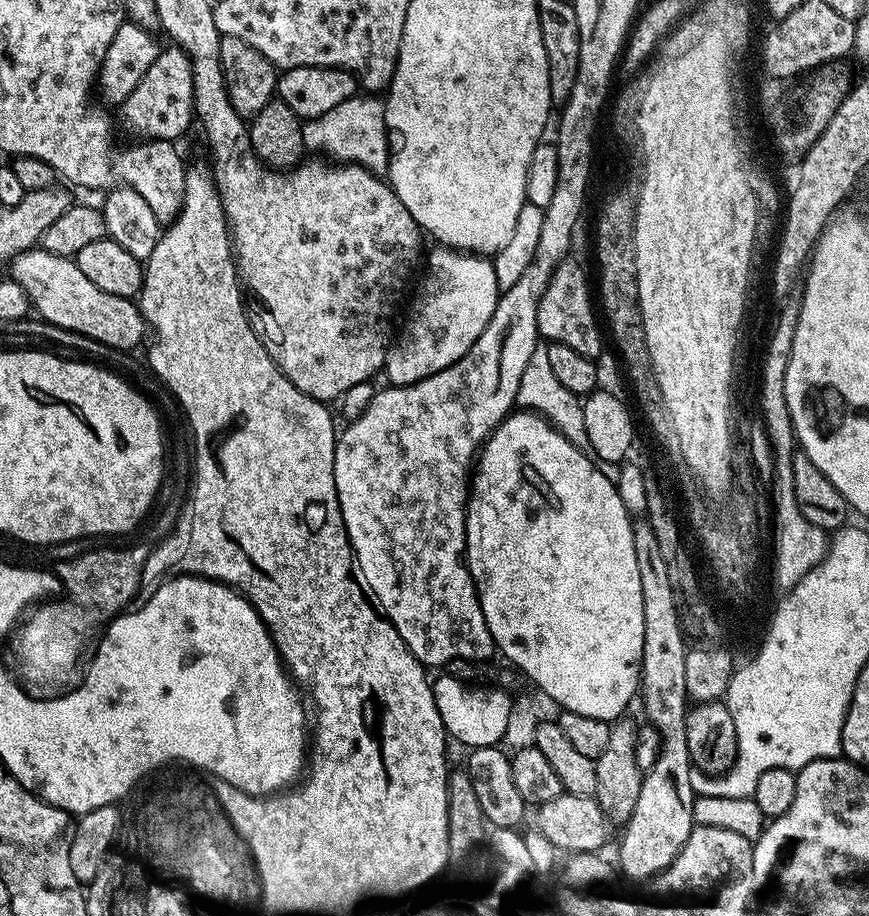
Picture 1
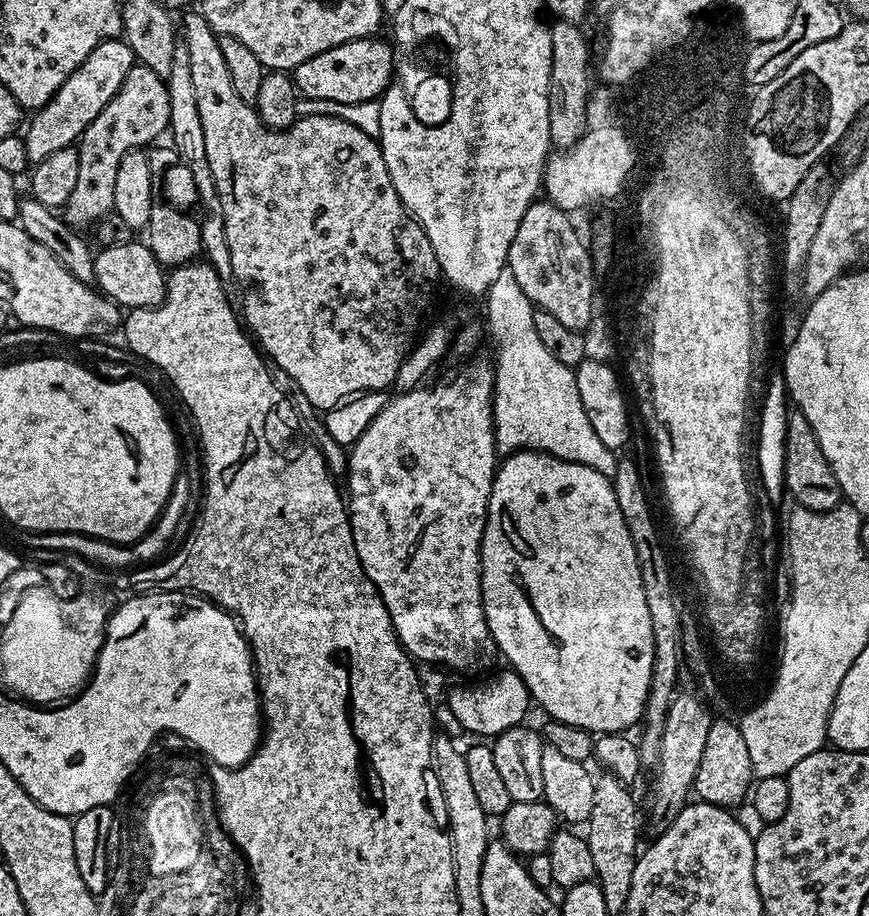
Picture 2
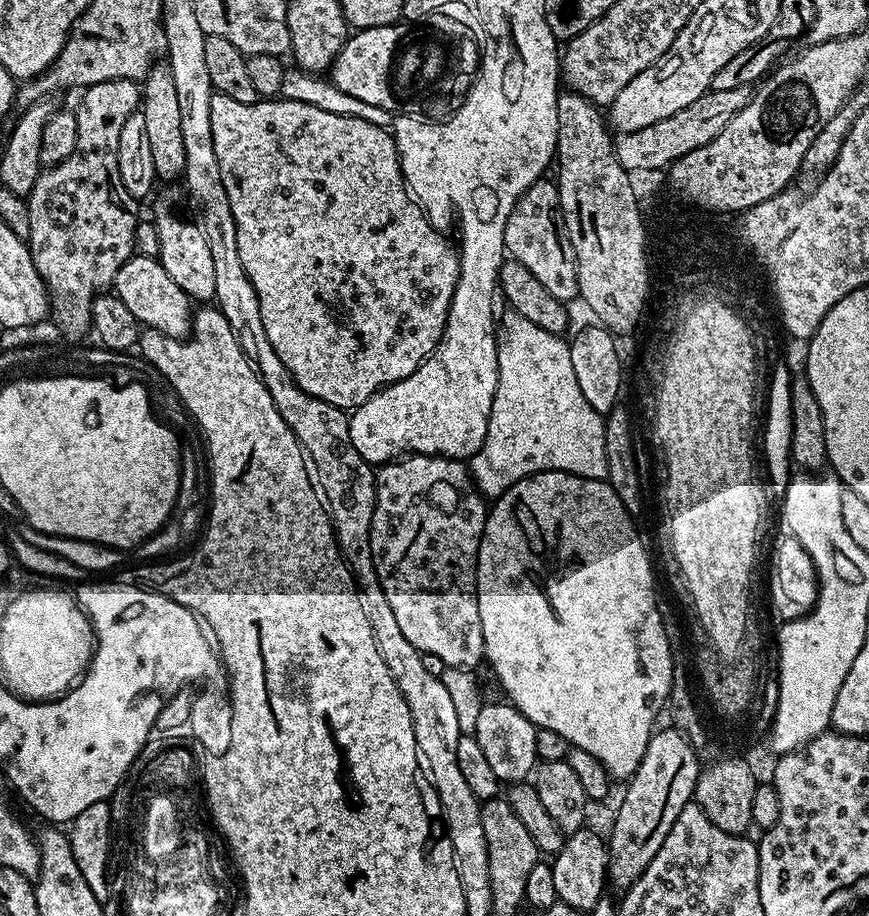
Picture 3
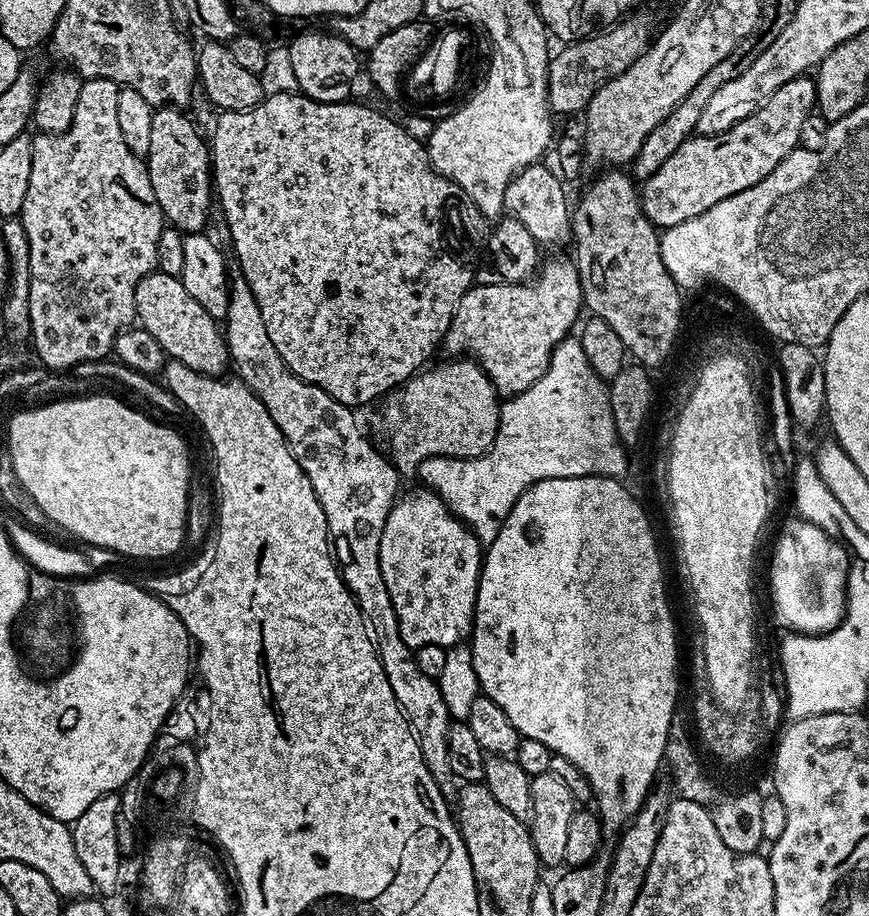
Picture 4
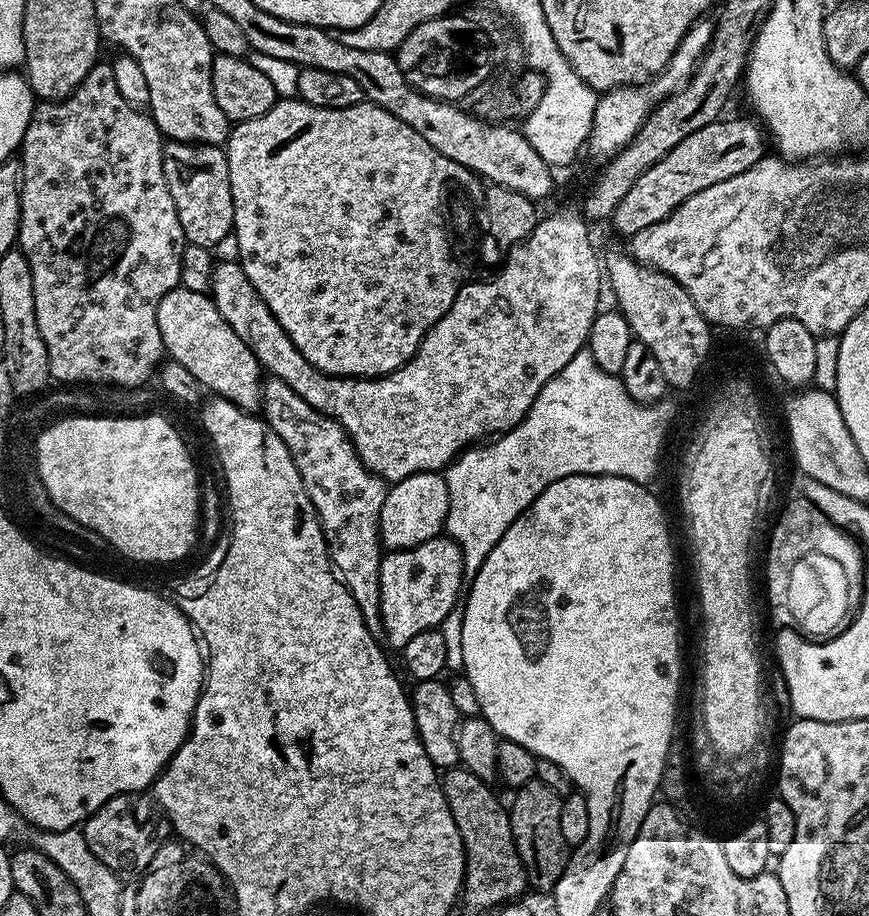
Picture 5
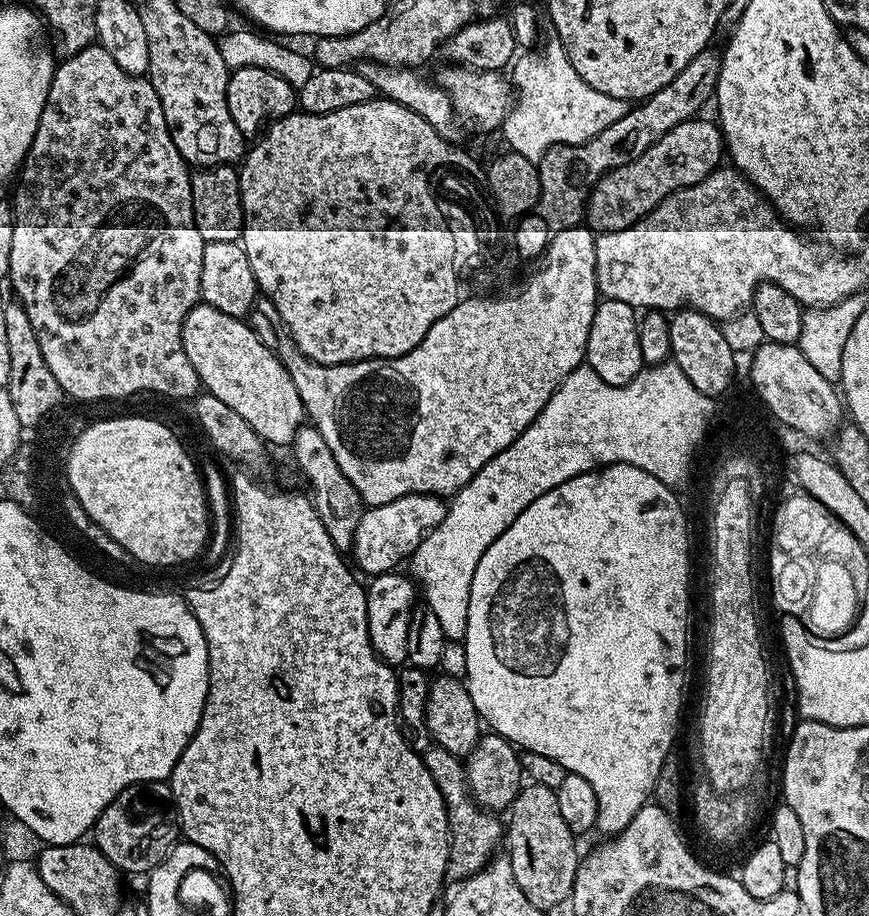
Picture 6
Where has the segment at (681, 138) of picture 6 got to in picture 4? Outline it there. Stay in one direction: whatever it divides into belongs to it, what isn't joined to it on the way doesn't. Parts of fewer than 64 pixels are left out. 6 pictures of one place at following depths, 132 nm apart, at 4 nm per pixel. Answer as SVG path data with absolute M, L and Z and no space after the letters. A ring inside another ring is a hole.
M807 75L797 76L795 80L786 82L786 86L774 90L774 94L759 110L738 122L730 130L717 136L689 136L686 142L682 142L682 146L678 146L678 150L674 150L670 158L666 158L666 162L662 162L662 166L658 166L658 170L654 170L649 180L643 181L638 199L646 218L658 230L678 226L678 222L698 218L698 214L710 210L710 206L718 206L722 198L730 198L730 194L750 190L750 186L762 182L762 178L766 178L766 174L770 174L770 170L774 170L774 166L778 166L782 158L789 156L798 147L801 143L800 135L804 132L804 123L808 120L808 111L815 108L815 79Z

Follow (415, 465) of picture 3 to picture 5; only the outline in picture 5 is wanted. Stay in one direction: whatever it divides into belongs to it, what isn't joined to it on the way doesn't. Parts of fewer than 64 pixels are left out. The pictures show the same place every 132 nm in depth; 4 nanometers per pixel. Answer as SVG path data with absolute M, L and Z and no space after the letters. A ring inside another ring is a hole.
M447 535L435 536L413 548L389 551L380 561L380 621L387 647L402 650L414 634L439 628L446 614L461 603L465 584L462 552Z

